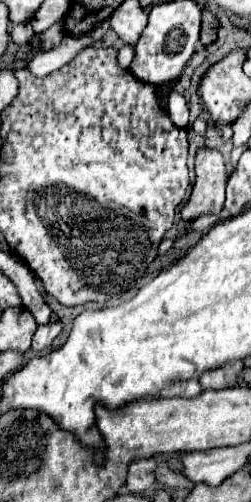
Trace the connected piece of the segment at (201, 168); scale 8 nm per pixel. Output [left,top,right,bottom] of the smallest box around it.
[181,148,225,220]

